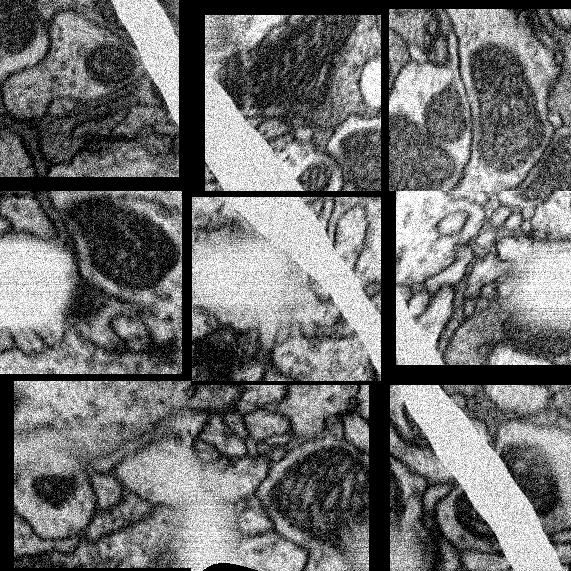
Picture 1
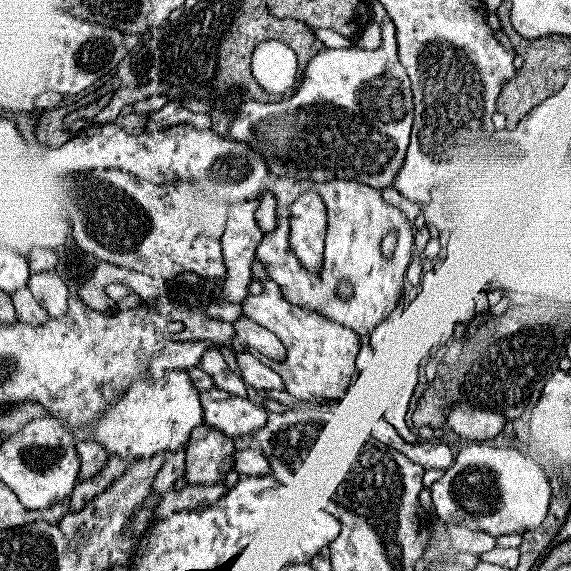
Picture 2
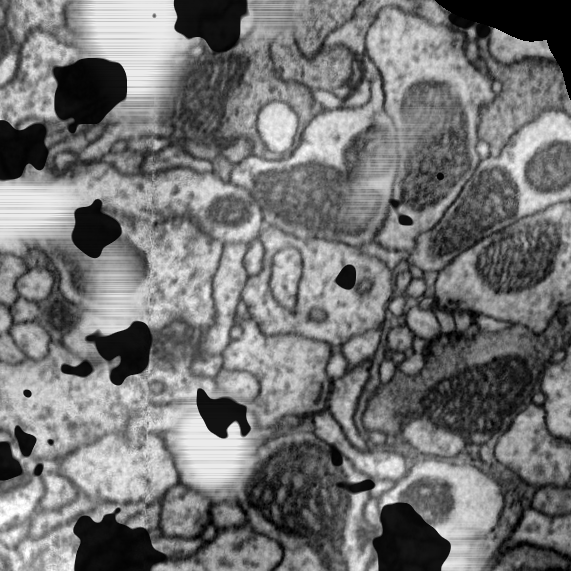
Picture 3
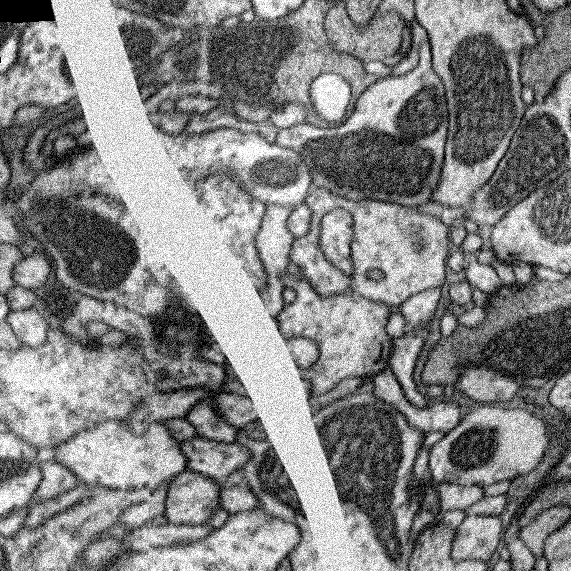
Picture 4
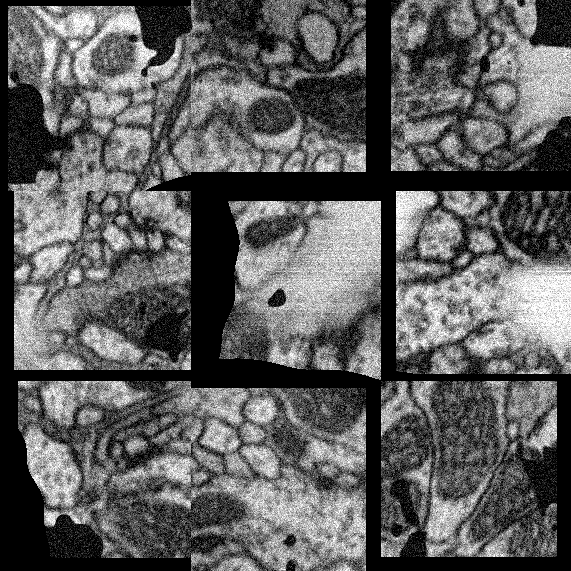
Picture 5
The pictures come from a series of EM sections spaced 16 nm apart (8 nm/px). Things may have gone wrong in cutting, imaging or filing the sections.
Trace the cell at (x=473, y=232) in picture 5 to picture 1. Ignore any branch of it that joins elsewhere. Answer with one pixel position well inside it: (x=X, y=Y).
(x=254, y=522)

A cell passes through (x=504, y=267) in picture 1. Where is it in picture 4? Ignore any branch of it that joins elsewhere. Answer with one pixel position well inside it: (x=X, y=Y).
(x=461, y=294)

